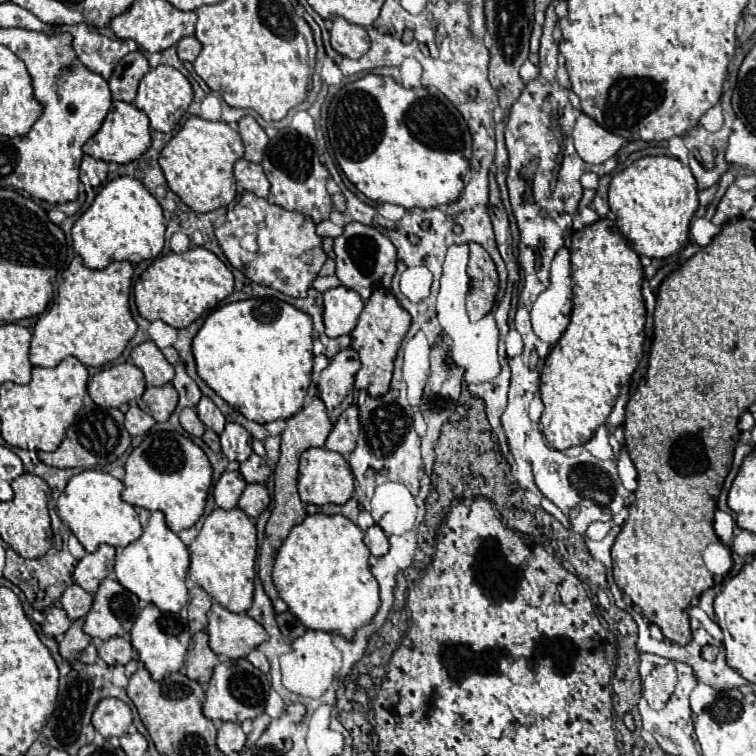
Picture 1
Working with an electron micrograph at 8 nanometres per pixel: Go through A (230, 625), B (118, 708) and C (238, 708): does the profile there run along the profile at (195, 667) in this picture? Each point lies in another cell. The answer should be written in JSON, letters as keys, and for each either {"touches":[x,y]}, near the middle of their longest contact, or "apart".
{"A":{"touches":[210,647]},"B":"apart","C":{"touches":[212,673]}}

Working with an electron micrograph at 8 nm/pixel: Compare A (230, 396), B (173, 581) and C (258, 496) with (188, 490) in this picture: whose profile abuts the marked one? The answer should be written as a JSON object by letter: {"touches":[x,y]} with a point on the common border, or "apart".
{"A":"apart","B":{"touches":[165,520]},"C":"apart"}

